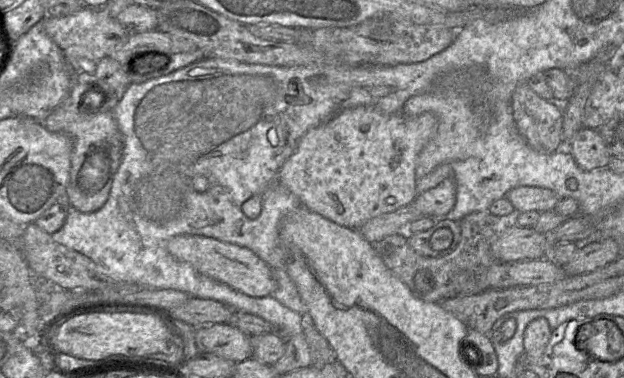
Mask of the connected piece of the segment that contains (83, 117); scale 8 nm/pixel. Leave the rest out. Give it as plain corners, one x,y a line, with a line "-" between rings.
69,95
43,121
47,130
62,133
73,142
69,182
65,189
69,206
81,213
99,210
107,201
114,176
121,164
124,138
112,110
84,113

